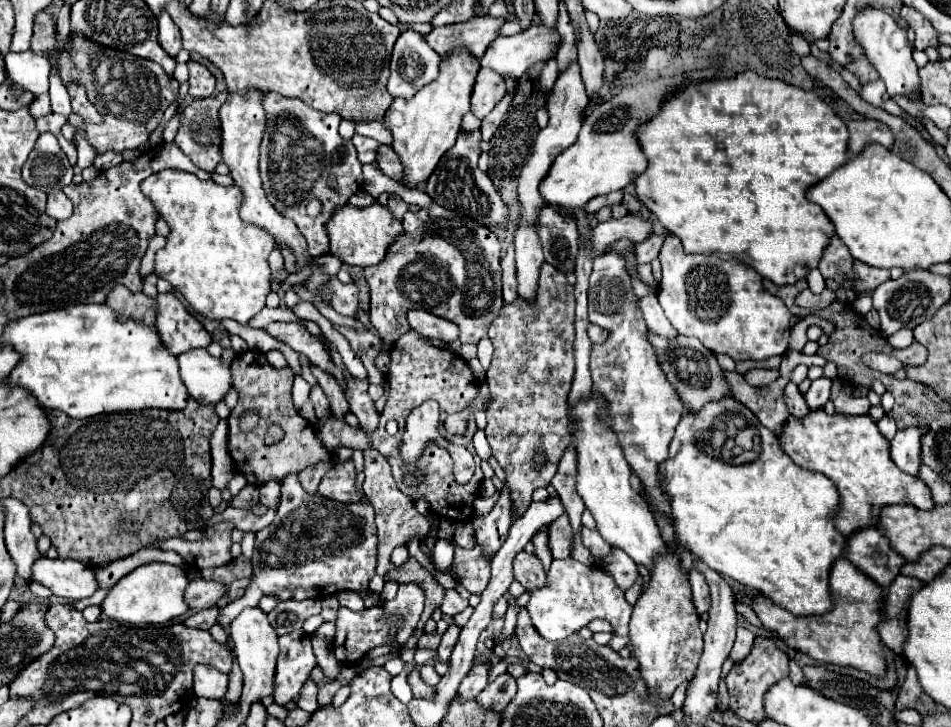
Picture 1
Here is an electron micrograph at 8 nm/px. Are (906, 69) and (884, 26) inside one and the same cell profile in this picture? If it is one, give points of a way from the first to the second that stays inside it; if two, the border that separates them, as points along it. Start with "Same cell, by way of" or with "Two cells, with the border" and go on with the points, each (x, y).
Same cell, by way of (885, 48)

